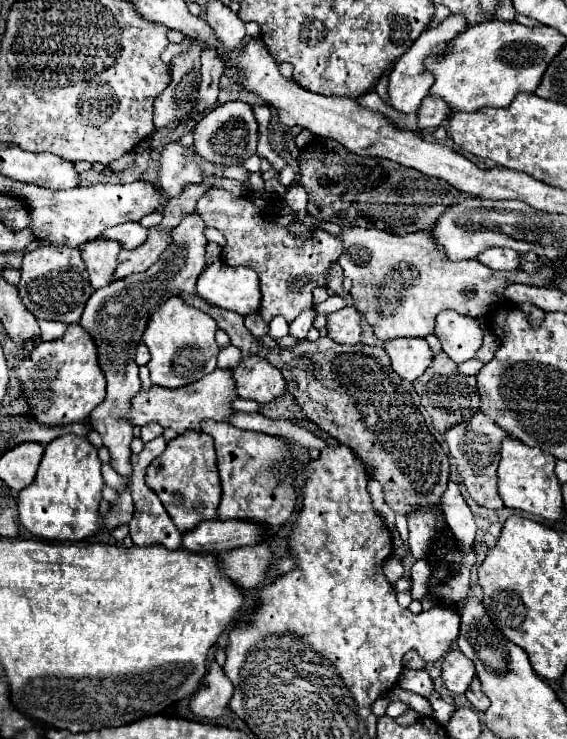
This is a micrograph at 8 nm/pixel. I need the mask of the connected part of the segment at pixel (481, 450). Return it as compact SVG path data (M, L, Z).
M476 413L470 421L460 423L452 429L448 429L444 433L450 455L456 459L458 465L458 473L462 477L462 483L466 485L470 497L486 507L486 509L500 509L504 507L504 501L498 493L498 477L496 477L496 469L498 469L498 461L500 461L500 441L506 437L508 433L504 429L500 429L496 423L492 423L490 419L486 419L482 413Z

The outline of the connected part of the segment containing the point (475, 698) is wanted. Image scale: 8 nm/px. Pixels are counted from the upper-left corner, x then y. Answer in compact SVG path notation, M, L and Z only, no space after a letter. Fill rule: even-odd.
M478 677L472 679L472 683L470 683L468 691L466 691L466 697L468 697L468 701L474 705L474 709L478 709L478 711L486 711L488 705L490 705L488 697L486 697L484 691L482 691L482 685L480 685Z

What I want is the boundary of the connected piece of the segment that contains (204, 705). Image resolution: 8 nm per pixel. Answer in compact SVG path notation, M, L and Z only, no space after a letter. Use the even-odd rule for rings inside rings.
M212 663L208 667L206 677L200 683L200 689L194 693L190 701L190 709L198 717L218 719L228 707L232 693L234 693L234 685L228 681L228 677L218 667L218 663Z

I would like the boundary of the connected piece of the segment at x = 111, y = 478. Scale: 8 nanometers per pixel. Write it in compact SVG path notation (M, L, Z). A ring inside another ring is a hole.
M110 465L102 467L102 475L108 487L112 487L116 493L124 493L126 491L126 477L120 475L116 469L112 469Z

